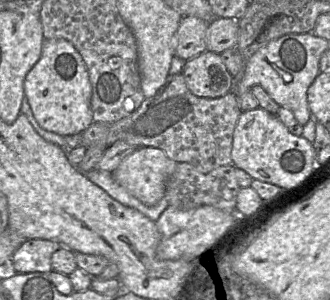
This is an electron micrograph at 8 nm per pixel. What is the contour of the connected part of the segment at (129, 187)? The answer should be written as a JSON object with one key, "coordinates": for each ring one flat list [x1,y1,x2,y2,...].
{"coordinates":[[153,147,136,148,112,172,116,182,143,204,157,204,177,163]]}

